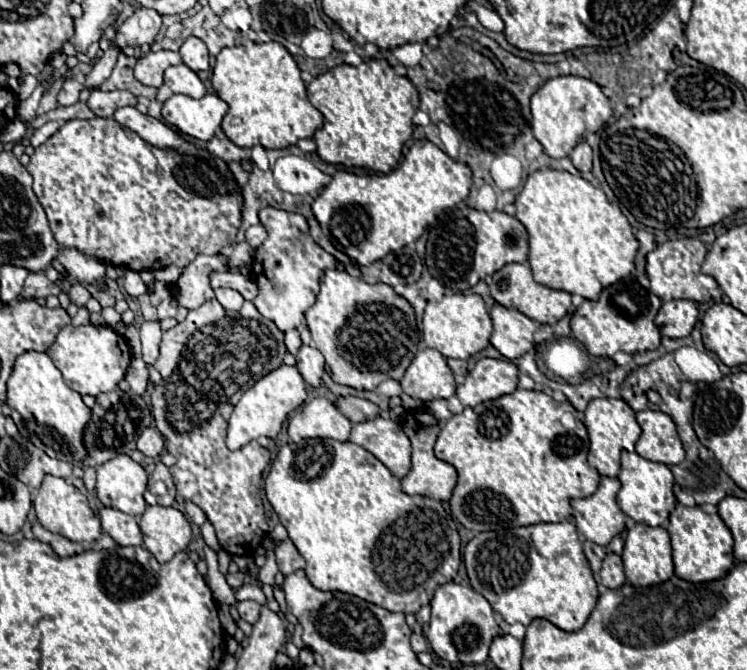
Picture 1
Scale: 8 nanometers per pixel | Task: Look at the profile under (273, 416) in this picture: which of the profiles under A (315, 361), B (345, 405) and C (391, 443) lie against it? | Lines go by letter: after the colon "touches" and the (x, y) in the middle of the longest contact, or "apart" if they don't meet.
A: touches (302, 376)
B: apart
C: apart

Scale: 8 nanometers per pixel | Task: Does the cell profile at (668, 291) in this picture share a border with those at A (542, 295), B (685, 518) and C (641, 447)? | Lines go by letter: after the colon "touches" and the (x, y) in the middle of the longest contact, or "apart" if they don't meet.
A: apart
B: apart
C: apart

